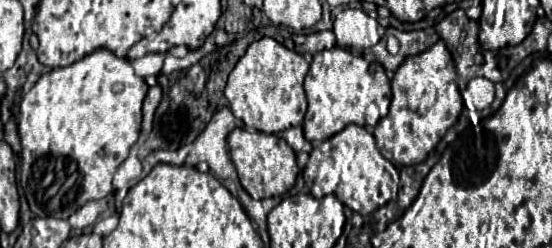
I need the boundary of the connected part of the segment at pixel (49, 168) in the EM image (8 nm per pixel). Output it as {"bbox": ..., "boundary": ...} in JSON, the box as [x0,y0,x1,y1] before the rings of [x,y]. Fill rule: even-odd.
{"bbox":[17,50,147,220],"boundary":[[[97,50],[71,66],[53,68],[51,72],[43,74],[29,92],[23,94],[17,116],[23,146],[21,188],[35,216],[67,220],[89,200],[101,200],[113,192],[113,174],[129,156],[131,146],[139,138],[143,118],[141,106],[147,90],[147,82],[133,72],[127,58],[119,58],[109,50]]]}

